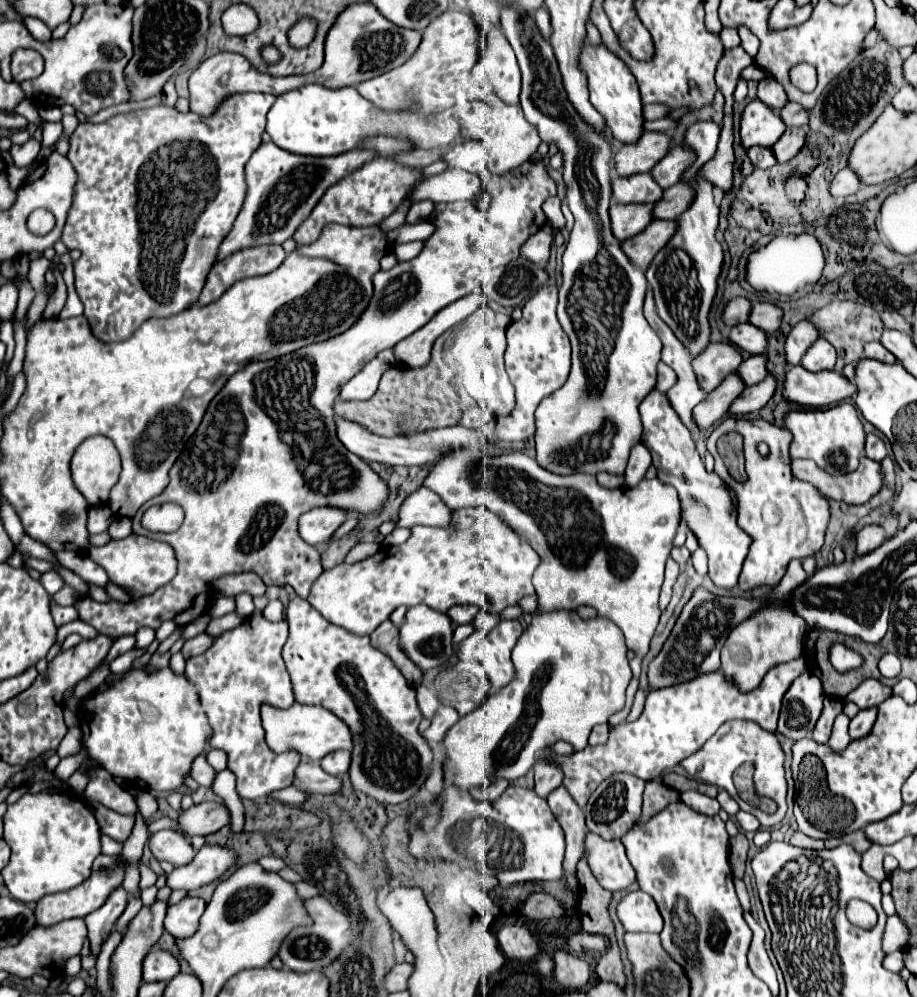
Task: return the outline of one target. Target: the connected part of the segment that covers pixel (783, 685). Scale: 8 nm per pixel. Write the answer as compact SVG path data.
M802 659L780 663L764 675L762 683L754 691L748 693L742 693L738 685L724 675L722 669L696 675L694 679L664 689L650 689L642 715L634 723L614 727L610 731L608 743L598 747L584 747L572 755L558 755L552 751L552 747L546 747L542 759L552 761L562 769L562 785L568 789L572 799L584 807L596 787L614 773L630 773L642 781L662 777L664 771L670 771L684 757L696 753L728 719L750 719L756 721L762 729L776 733L782 697L790 689L792 681L806 669L808 667Z

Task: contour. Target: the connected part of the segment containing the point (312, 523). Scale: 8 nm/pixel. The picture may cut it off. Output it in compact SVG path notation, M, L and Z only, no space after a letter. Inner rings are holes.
M316 507L300 517L300 537L312 547L322 547L328 539L332 539L344 519L346 513L342 509Z

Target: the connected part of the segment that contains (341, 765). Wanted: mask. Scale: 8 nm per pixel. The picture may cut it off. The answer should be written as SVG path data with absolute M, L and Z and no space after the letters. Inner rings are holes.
M344 751L328 753L328 757L324 757L320 765L328 775L342 775L350 769L350 753L344 753Z

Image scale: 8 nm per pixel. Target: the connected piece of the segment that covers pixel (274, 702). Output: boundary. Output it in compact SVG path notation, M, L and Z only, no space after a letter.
M262 613L250 615L238 627L224 631L212 647L186 661L186 677L198 689L198 699L208 715L212 733L208 747L222 749L228 755L228 769L236 775L236 791L242 799L260 799L272 791L290 787L300 763L300 753L274 753L264 739L260 709L264 703L276 709L288 709L296 703L292 679L286 669L282 647L288 641L288 623L268 621Z

